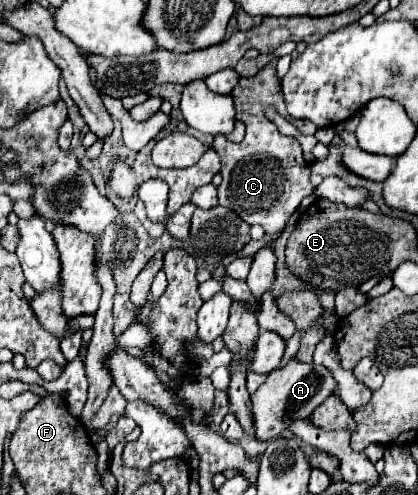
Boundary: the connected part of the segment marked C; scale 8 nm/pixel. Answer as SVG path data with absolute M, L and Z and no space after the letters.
M275 66L263 68L253 78L241 78L233 88L233 100L237 118L247 126L247 134L239 144L229 142L225 136L217 134L211 142L213 150L221 156L223 182L219 186L219 204L231 208L241 216L247 224L259 224L267 234L281 232L285 228L287 218L299 208L301 200L313 192L313 184L309 182L309 166L303 160L301 146L295 138L285 138L277 132L277 126L269 122L263 114L267 106L275 106L281 116L293 122L303 134L315 134L317 126L313 122L295 120L287 110L281 94L281 80L277 78Z

